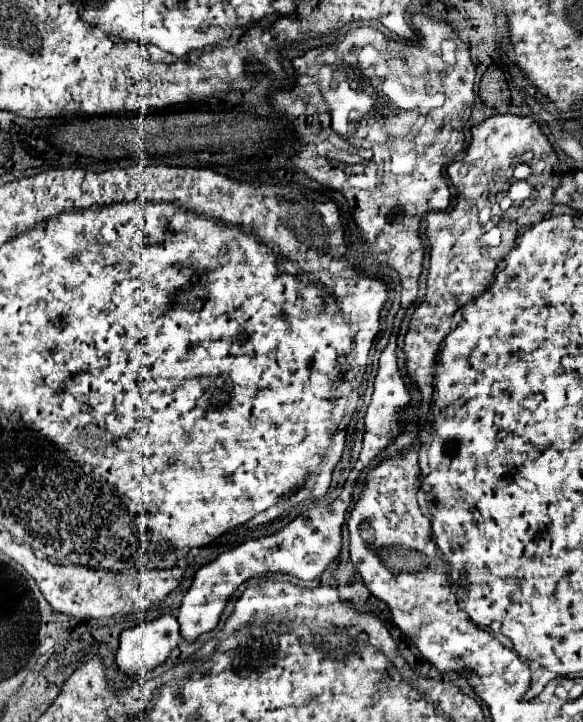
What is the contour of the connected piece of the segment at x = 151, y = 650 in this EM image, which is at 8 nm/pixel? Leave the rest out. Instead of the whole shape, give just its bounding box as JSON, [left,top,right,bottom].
[115,613,181,679]

